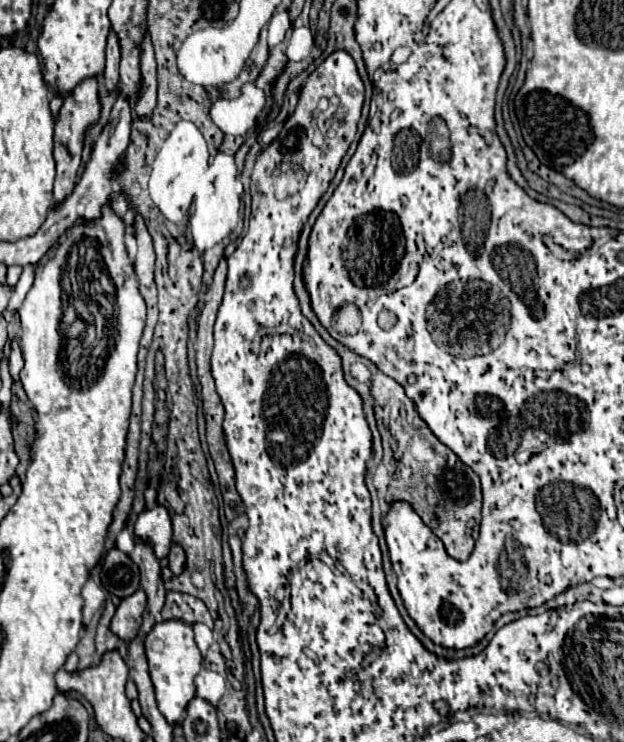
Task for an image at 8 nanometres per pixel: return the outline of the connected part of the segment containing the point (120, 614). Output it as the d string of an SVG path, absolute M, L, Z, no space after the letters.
M137 589L133 595L125 597L119 607L117 613L111 621L111 631L115 635L119 635L125 641L131 641L139 627L141 627L141 619L143 619L143 611L145 611L145 603L147 603L147 595L143 589Z

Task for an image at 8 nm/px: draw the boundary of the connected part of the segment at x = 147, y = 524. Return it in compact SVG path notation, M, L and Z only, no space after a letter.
M155 505L151 509L141 511L135 521L135 535L155 549L157 559L167 557L173 541L173 527L167 507Z

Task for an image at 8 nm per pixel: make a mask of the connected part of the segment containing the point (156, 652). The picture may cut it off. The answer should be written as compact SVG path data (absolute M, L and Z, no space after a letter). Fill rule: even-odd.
M169 619L155 623L153 629L145 637L145 655L149 663L149 675L155 687L155 699L157 707L163 713L163 717L175 725L181 721L187 703L195 697L195 675L201 669L201 651L193 639L193 629L179 619Z

